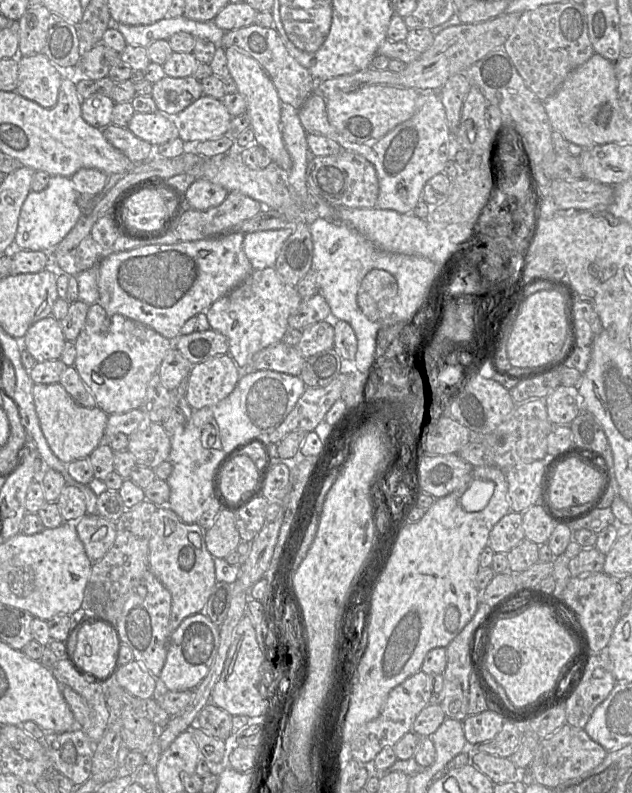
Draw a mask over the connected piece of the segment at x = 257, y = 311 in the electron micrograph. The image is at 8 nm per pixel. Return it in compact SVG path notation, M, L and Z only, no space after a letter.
M267 267L253 270L240 285L212 303L206 315L210 328L227 337L228 354L238 367L245 367L256 352L282 340L289 330L289 316L302 301L296 286L285 282L274 267Z

